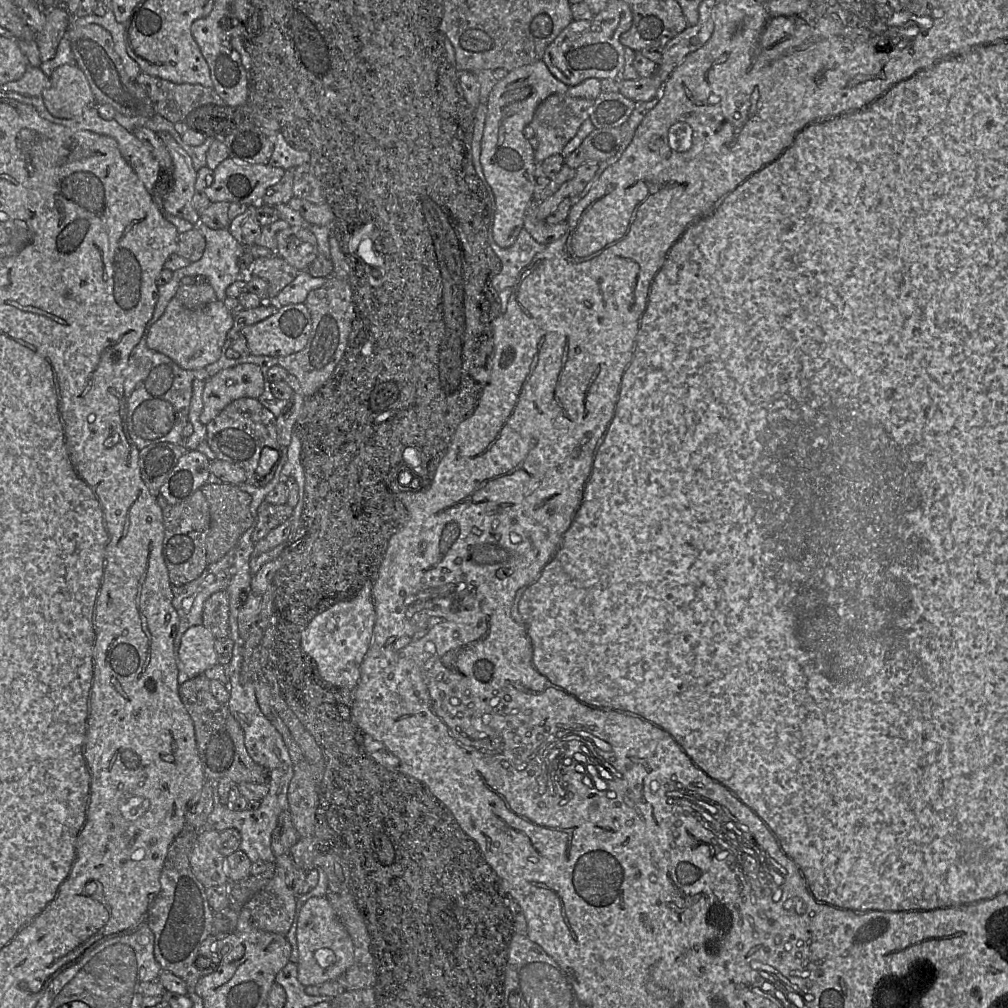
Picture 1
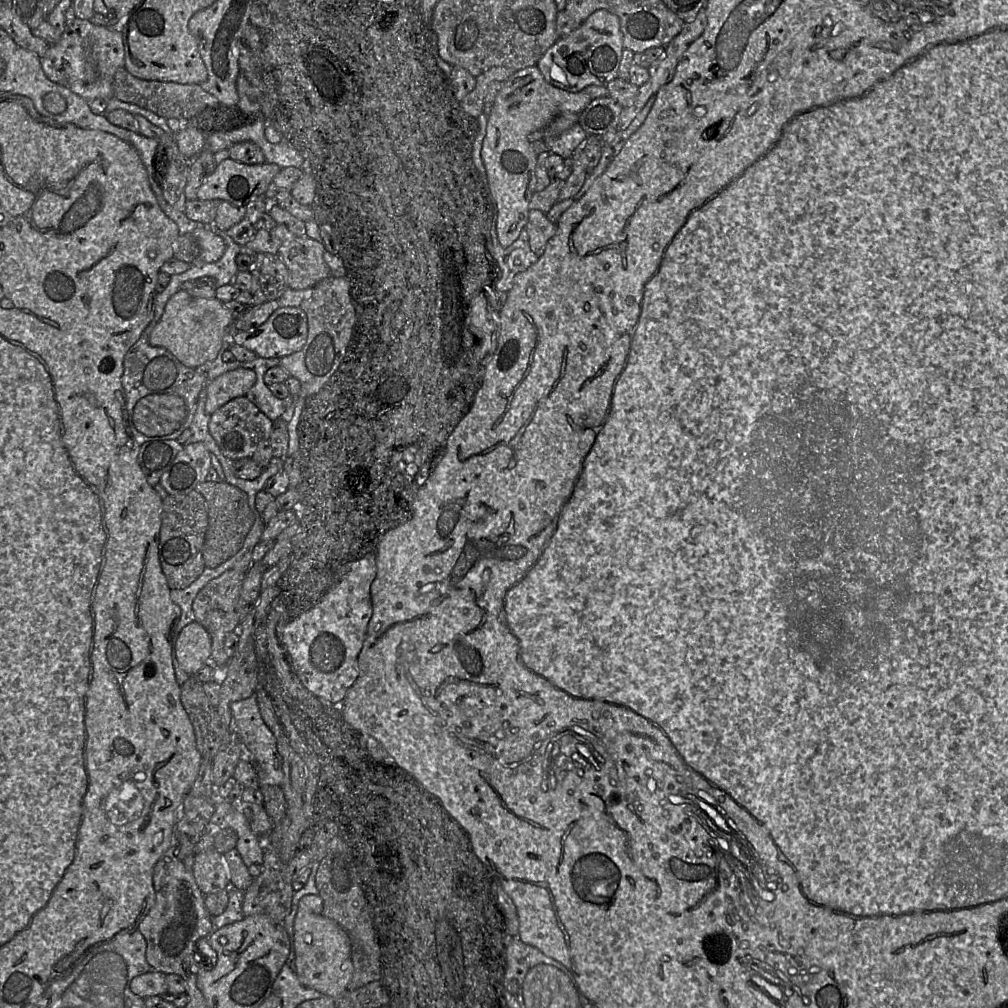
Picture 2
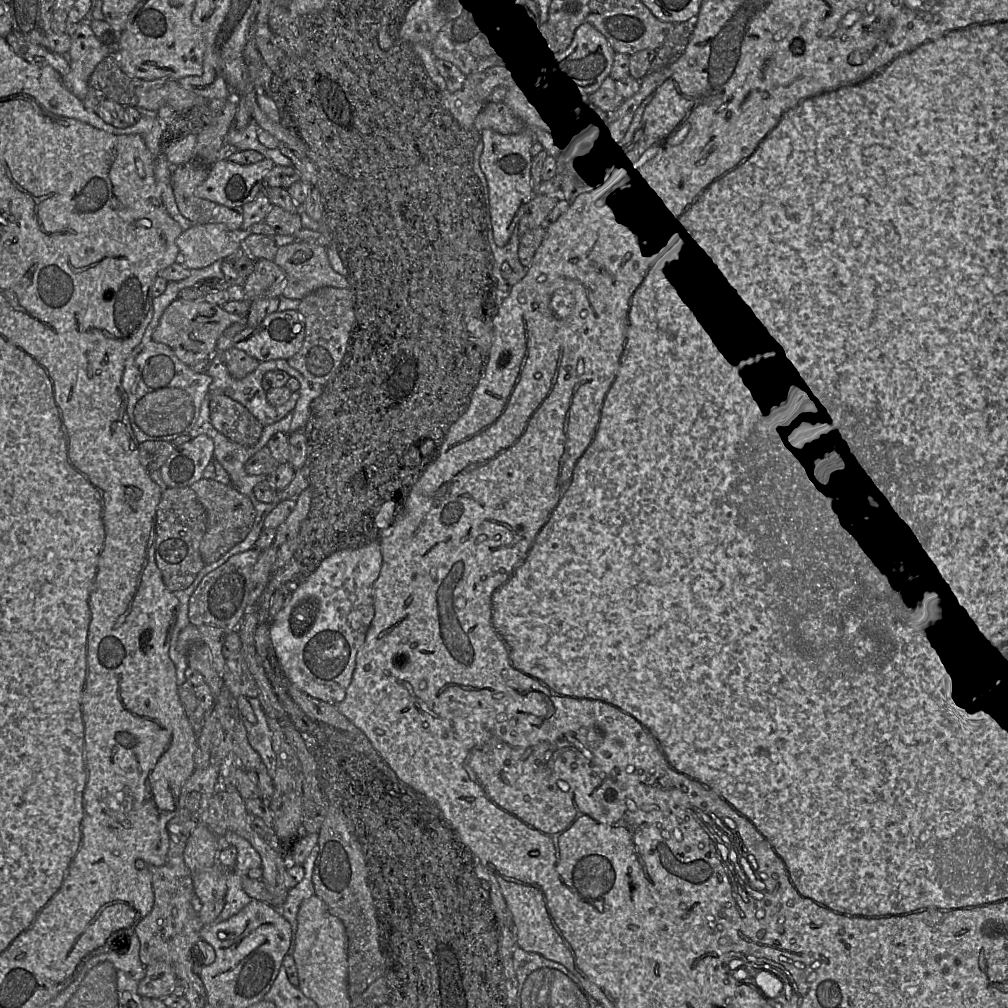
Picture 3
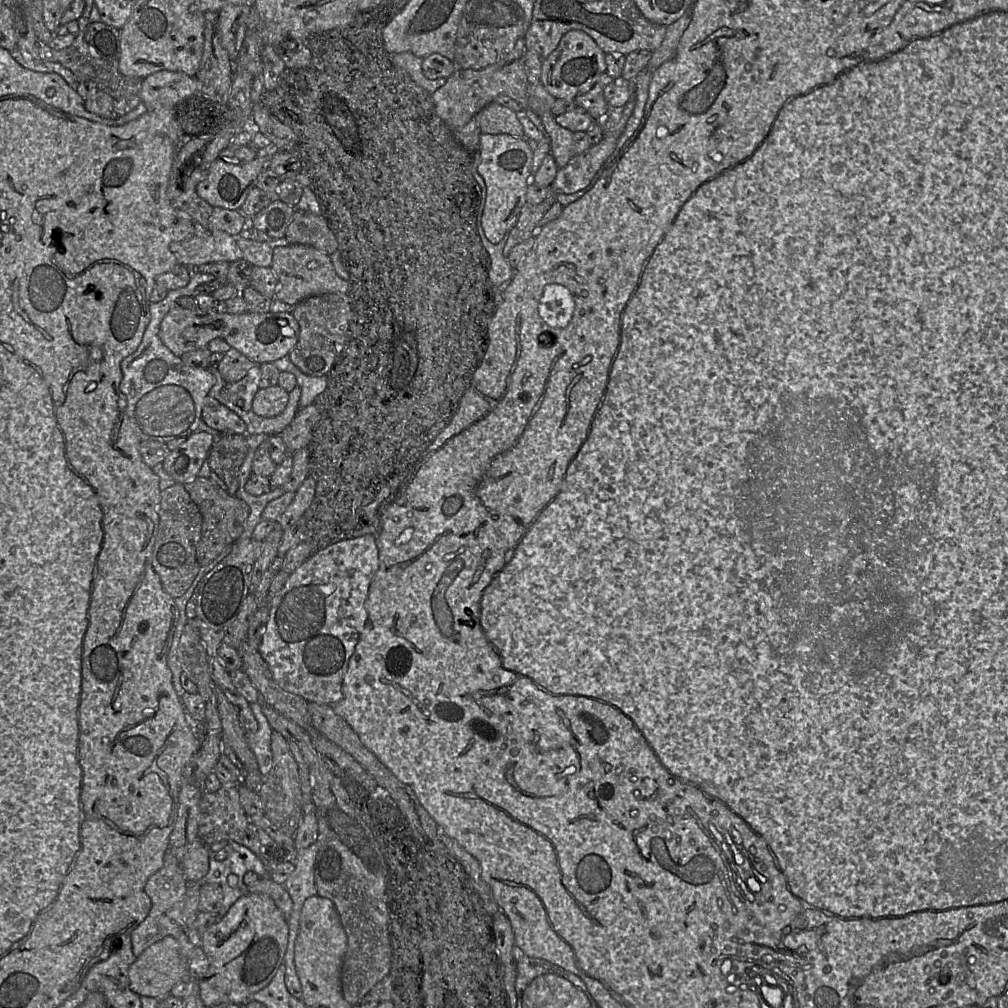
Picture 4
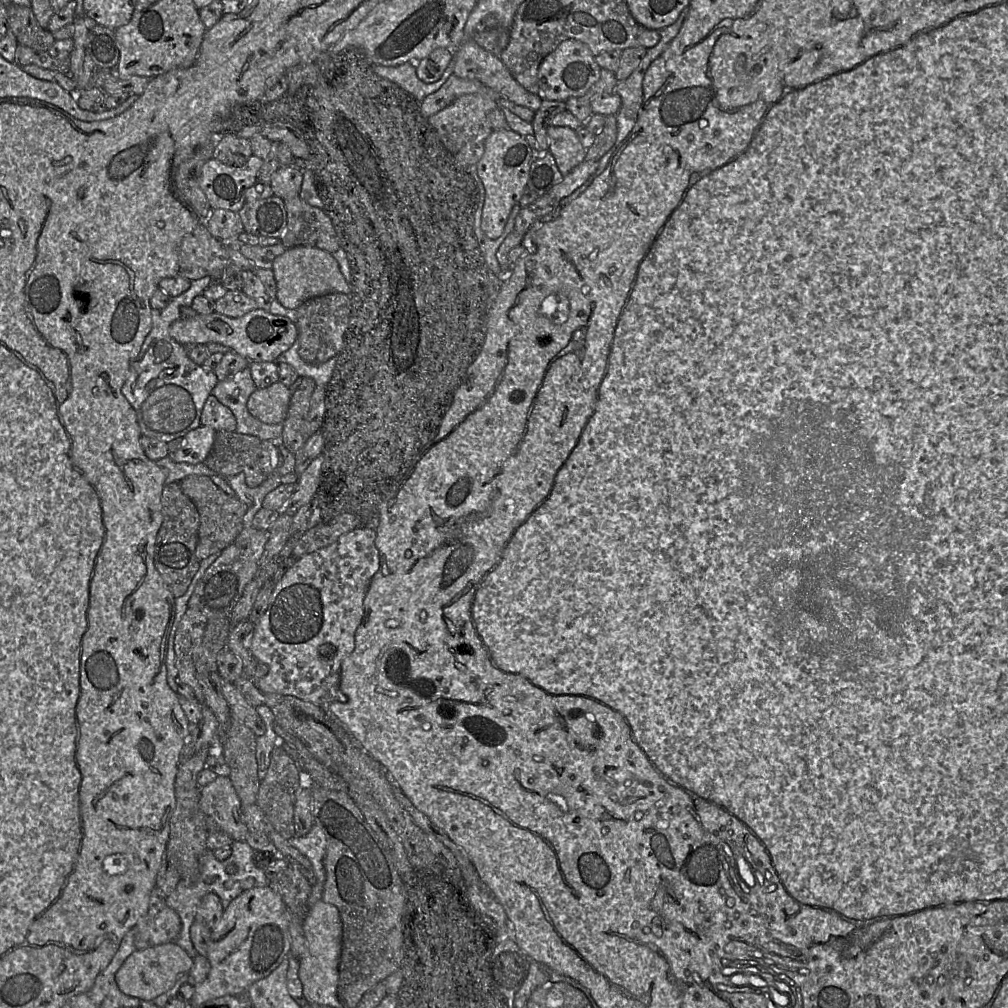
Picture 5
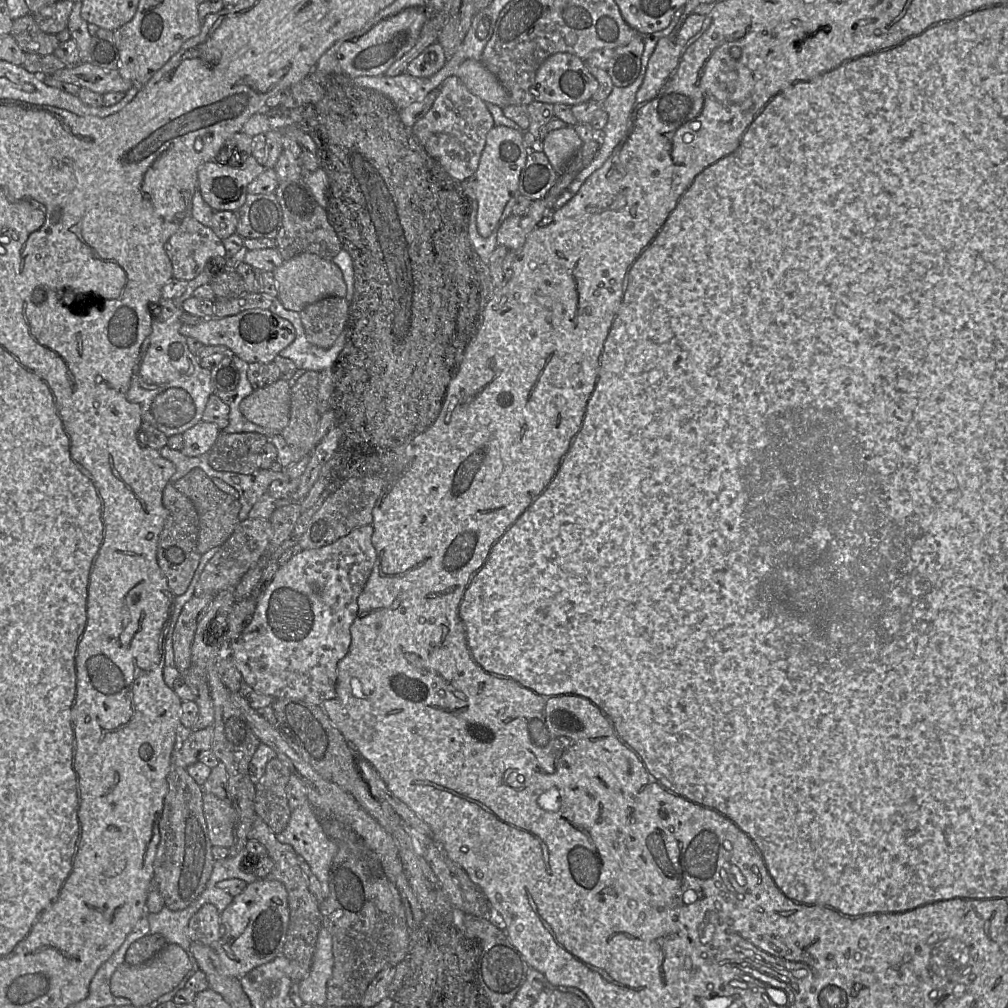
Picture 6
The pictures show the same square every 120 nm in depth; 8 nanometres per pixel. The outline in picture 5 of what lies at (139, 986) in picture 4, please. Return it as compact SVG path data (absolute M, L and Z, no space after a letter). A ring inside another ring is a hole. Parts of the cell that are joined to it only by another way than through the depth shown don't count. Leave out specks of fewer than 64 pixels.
M164 943L133 952L117 971L115 981L122 993L152 1002L171 989L184 973L189 973L193 965L194 959L177 943Z

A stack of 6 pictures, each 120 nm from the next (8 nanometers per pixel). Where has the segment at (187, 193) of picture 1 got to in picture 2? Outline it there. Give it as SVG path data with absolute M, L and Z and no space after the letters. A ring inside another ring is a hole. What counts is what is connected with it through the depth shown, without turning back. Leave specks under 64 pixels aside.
M134 115L134 117L139 125L139 133L156 139L166 150L169 168L163 181L163 196L172 207L184 212L187 202L185 187L189 176L190 160L179 152L173 136L176 133L166 133L141 115Z

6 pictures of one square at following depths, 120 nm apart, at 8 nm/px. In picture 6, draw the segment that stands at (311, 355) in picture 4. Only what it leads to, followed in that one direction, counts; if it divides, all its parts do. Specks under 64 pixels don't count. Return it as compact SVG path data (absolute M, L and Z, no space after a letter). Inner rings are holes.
M329 296L300 311L308 341L323 349L330 348L344 329L349 302L345 297Z

